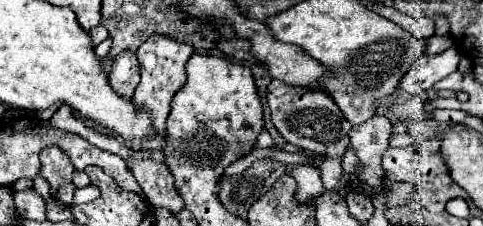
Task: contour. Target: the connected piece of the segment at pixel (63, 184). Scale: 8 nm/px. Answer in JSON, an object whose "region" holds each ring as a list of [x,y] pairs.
{"region":[[[50,146],[42,150],[40,160],[42,160],[42,174],[50,184],[50,196],[64,202],[66,206],[72,206],[76,186],[72,184],[74,166],[70,158],[60,148]]]}

